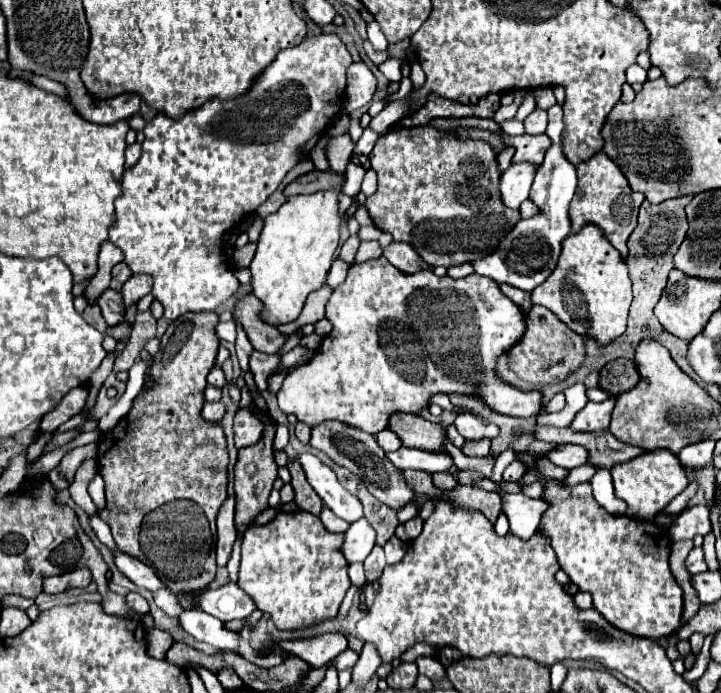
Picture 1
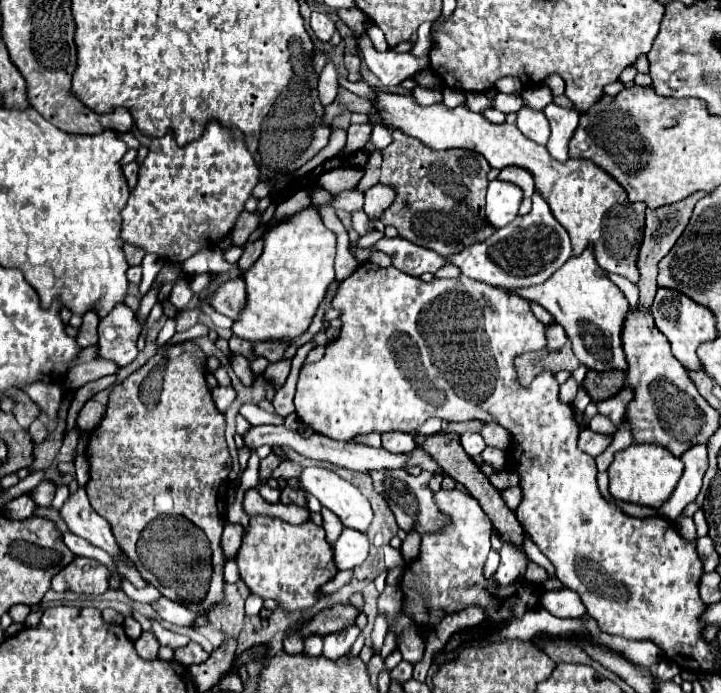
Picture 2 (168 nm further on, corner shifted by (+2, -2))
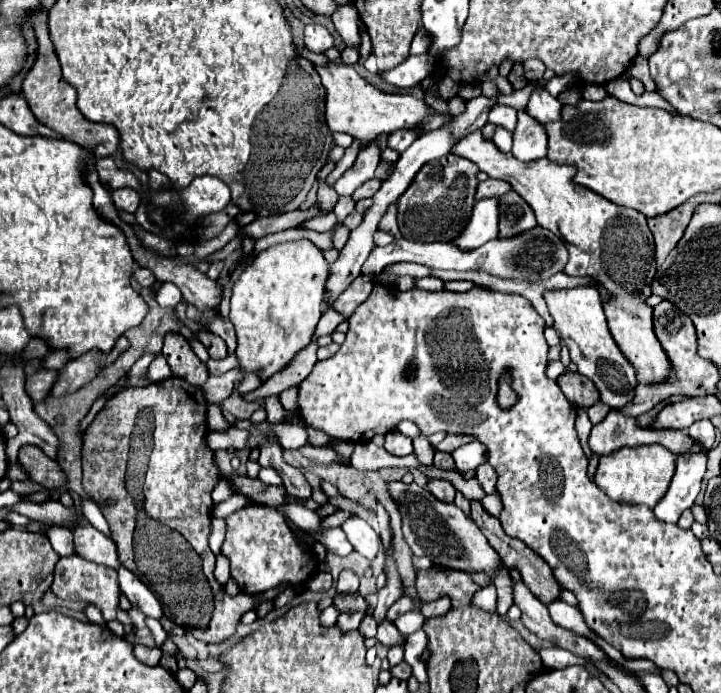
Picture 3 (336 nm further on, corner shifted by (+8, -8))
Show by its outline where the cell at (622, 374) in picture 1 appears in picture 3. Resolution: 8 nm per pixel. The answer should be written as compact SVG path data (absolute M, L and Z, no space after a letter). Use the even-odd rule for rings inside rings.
M567 371L557 379L557 385L563 389L565 397L575 407L585 407L587 409L587 407L591 407L599 401L599 391L595 389L593 381L589 381L581 373Z

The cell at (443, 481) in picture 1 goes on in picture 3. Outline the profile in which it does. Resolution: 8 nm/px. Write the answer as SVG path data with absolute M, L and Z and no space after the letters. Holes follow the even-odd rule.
M431 479L431 481L427 483L427 489L429 489L435 497L439 497L439 501L451 503L451 501L455 499L455 487L453 487L449 481L445 481L445 479Z

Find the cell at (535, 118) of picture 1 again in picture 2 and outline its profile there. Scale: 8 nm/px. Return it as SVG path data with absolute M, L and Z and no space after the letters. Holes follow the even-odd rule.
M523 105L517 111L517 127L527 139L539 145L545 145L549 139L549 121L545 119L543 111L533 111L531 107Z

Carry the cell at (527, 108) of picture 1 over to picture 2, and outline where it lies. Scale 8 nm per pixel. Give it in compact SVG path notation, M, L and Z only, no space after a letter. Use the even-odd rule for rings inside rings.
M535 85L523 93L523 101L533 109L541 109L553 101L553 93L549 85Z

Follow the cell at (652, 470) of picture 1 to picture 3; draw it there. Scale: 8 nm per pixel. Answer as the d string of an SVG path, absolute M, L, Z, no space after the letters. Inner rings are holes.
M639 445L639 447L623 447L615 453L603 455L599 459L595 483L603 489L613 501L619 503L633 503L633 505L647 505L653 509L663 493L669 489L669 481L675 473L677 455L665 449L663 445Z

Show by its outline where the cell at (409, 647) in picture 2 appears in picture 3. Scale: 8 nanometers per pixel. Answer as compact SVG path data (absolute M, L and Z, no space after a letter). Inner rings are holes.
M387 619L377 627L377 635L375 635L375 639L381 643L381 645L385 645L385 647L395 647L395 645L403 645L405 643L405 635L393 625L393 623L389 623Z

